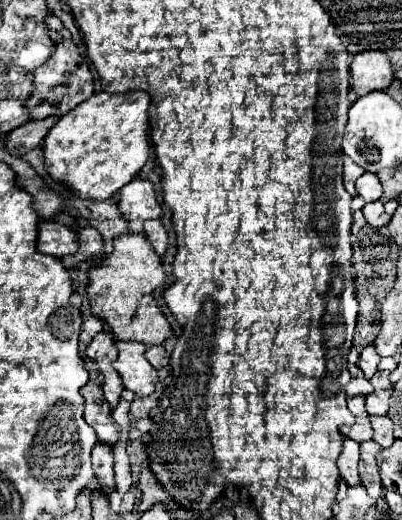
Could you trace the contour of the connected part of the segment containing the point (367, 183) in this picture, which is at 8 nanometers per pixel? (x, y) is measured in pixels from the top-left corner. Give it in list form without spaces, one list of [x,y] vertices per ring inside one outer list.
[[[364,173],[362,177],[358,177],[356,191],[366,203],[378,201],[382,197],[382,185],[378,183],[378,177],[374,173]]]

